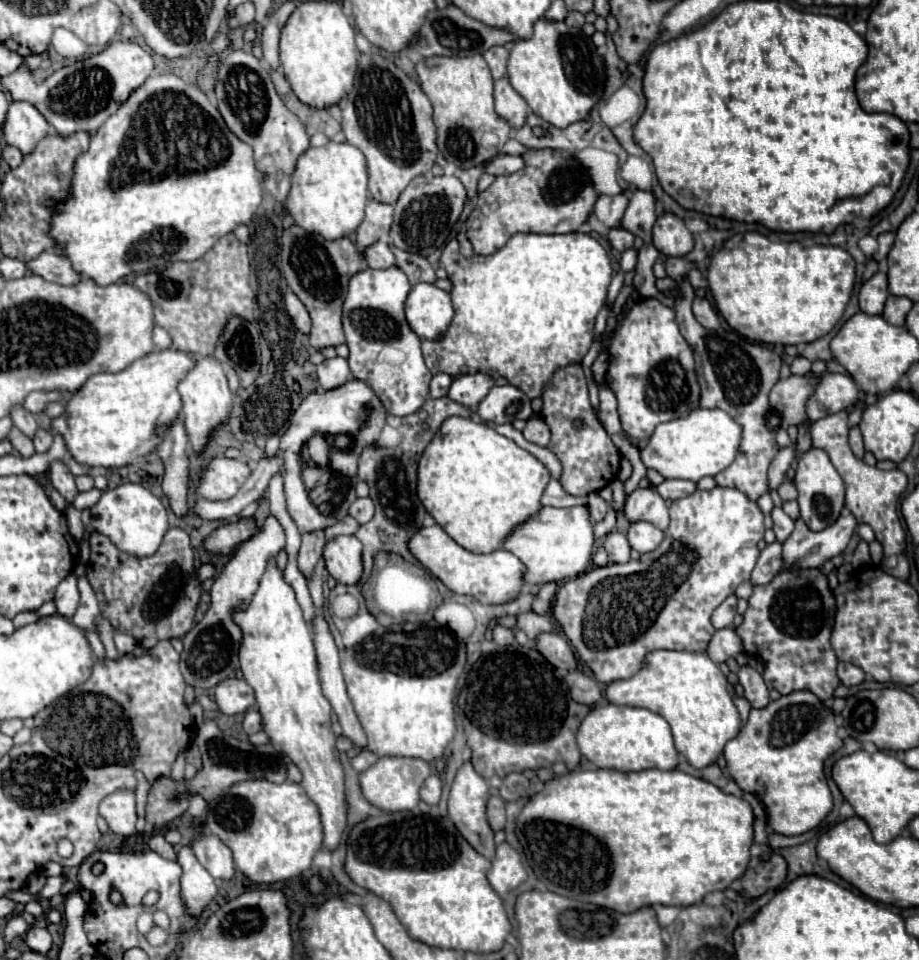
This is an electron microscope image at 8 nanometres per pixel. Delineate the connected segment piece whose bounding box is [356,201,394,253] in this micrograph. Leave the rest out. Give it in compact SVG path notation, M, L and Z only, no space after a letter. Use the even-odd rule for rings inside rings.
M370 201L366 207L366 217L362 221L362 225L356 231L356 247L358 253L366 251L366 247L370 247L370 243L376 243L384 233L390 231L392 225L392 205L386 203L376 203Z

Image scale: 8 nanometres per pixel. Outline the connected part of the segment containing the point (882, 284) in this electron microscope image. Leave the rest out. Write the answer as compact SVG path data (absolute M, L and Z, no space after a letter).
M878 271L862 285L858 293L860 311L868 315L882 315L886 297L888 297L888 277L886 271Z

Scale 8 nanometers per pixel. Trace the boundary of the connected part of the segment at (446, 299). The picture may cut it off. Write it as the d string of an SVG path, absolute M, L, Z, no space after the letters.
M418 283L406 299L406 321L420 339L440 339L454 317L450 295L436 285Z

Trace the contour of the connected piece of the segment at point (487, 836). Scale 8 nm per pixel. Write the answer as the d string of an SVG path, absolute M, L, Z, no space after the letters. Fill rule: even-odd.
M466 761L458 773L456 779L452 783L452 791L448 797L448 817L452 819L452 823L458 827L460 835L478 851L482 853L486 859L494 859L494 851L496 851L496 843L494 843L494 831L488 825L486 819L486 801L488 801L488 783L486 779L482 779L470 761Z

